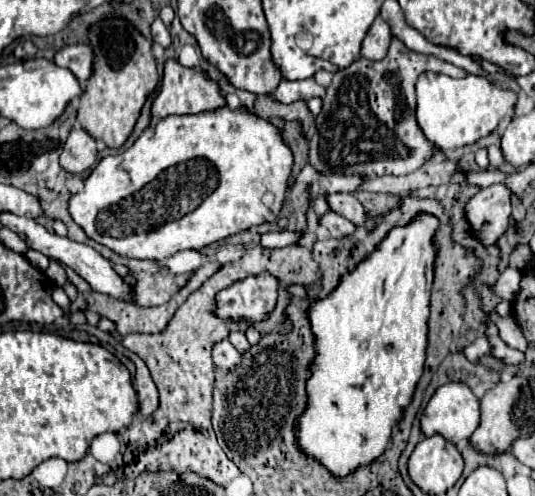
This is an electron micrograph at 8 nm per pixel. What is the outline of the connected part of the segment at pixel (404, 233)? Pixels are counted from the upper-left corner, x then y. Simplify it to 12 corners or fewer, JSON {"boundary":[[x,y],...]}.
{"boundary":[[439,221],[311,305],[297,441],[375,461],[423,373]]}

